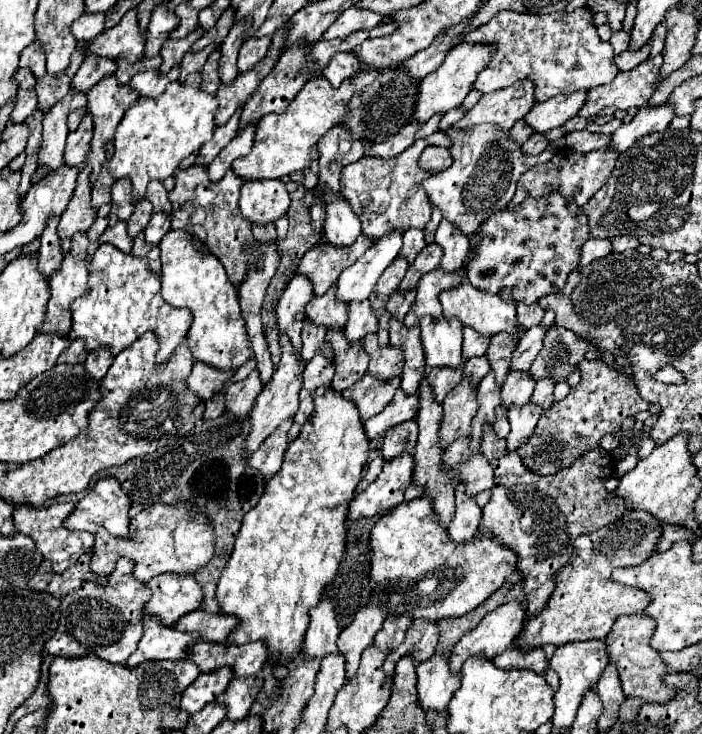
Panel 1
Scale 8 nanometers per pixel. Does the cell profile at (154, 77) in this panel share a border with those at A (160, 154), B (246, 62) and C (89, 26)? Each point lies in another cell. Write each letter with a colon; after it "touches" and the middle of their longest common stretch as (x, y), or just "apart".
A: touches (162, 92)
B: apart
C: apart

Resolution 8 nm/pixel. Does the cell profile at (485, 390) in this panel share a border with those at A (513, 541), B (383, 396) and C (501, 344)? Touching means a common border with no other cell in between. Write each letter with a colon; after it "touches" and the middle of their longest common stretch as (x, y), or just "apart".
A: touches (482, 432)
B: apart
C: touches (495, 377)

